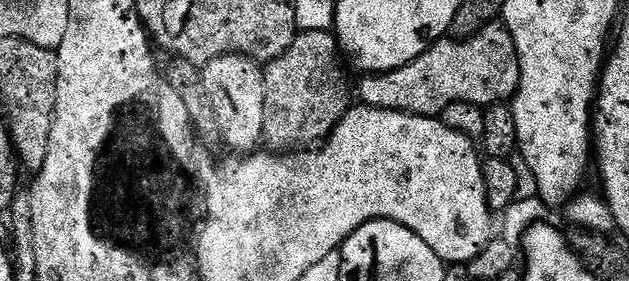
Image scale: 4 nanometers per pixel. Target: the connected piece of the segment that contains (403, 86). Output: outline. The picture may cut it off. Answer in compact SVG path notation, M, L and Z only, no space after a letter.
M492 23L477 31L477 35L472 37L436 41L420 57L413 59L413 63L388 73L372 73L364 76L362 80L359 89L357 85L357 97L362 104L370 105L372 109L411 113L415 117L438 118L450 105L490 107L510 102L519 90L521 67L517 47L513 43L513 35L509 35L506 25Z

